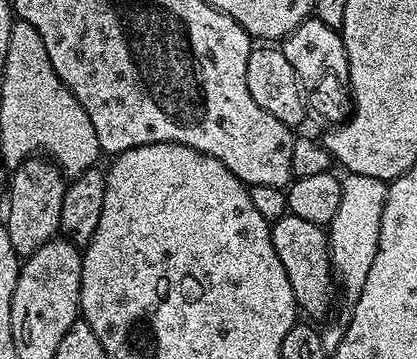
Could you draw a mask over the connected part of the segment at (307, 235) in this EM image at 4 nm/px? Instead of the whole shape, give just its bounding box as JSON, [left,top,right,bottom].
[271,212,334,314]

